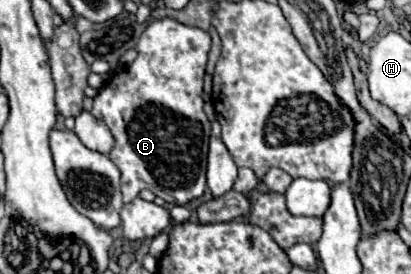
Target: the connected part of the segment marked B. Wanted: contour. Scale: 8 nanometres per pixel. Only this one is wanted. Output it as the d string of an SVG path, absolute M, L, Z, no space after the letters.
M160 19L160 21L152 21L146 31L142 33L138 45L136 45L138 57L132 65L122 67L120 71L116 71L112 75L112 79L98 91L98 95L94 97L94 107L92 107L92 115L102 119L108 129L114 135L114 149L110 151L110 159L114 161L114 165L120 169L122 173L122 195L124 195L124 203L132 201L138 197L138 193L142 189L152 191L156 197L162 197L168 205L186 205L194 199L200 199L204 195L206 189L206 155L208 155L208 139L210 139L210 121L202 109L204 101L202 101L202 79L206 73L206 61L208 61L208 51L210 51L210 35L198 27L188 27L182 23L176 23L174 19Z

